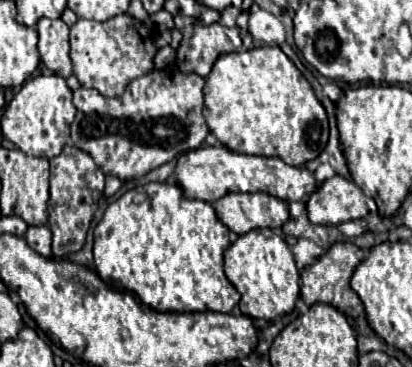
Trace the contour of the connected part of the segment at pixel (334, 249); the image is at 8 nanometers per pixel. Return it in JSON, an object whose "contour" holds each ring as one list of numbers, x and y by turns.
{"contour":[[335,242,329,246,329,250,319,256,313,264,305,266,301,270,301,298,307,306,313,306,317,302,325,302,341,310,347,318,357,318,363,312,363,304,359,296,351,290,349,280,355,270,355,266,363,260,363,250,355,246,353,242]]}

